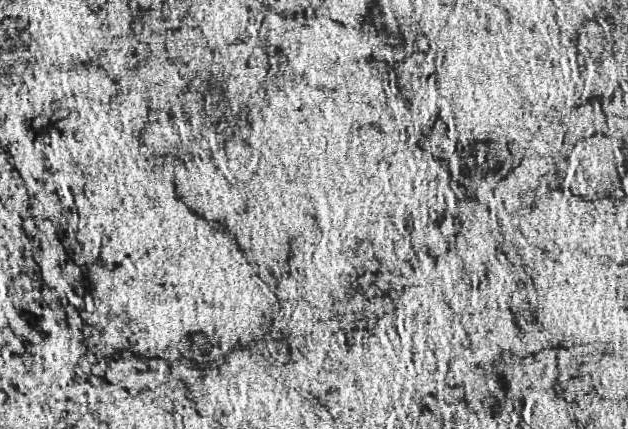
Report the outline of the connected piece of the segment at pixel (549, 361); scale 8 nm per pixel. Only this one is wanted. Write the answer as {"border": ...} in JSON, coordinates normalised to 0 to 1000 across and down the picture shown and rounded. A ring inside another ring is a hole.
{"border":[[[881,811],[833,834],[833,867],[852,909],[877,909],[887,895],[887,834]]]}

